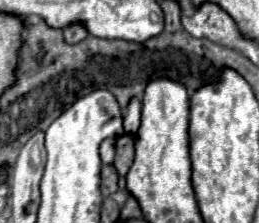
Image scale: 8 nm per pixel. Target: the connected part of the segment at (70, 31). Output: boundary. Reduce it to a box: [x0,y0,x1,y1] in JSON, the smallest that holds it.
[63,23,89,43]

